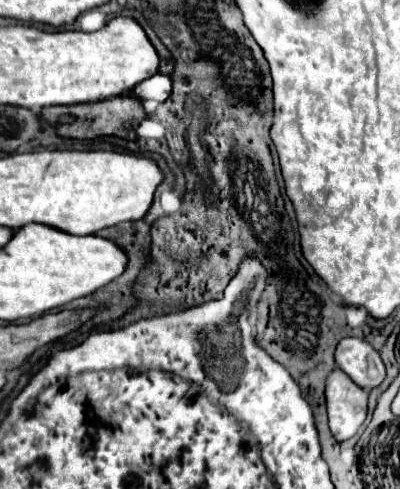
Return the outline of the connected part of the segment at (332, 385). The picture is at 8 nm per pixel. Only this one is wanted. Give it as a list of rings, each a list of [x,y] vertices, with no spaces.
[[[340,369],[326,377],[328,425],[336,441],[350,439],[366,419],[368,393],[352,383]]]

